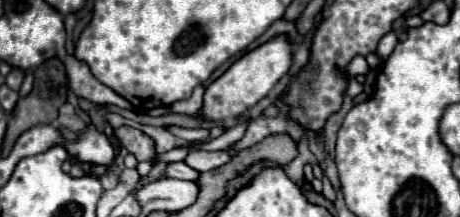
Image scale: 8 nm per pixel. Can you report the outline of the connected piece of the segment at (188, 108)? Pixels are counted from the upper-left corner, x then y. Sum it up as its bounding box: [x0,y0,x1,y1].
[164,85,204,115]

